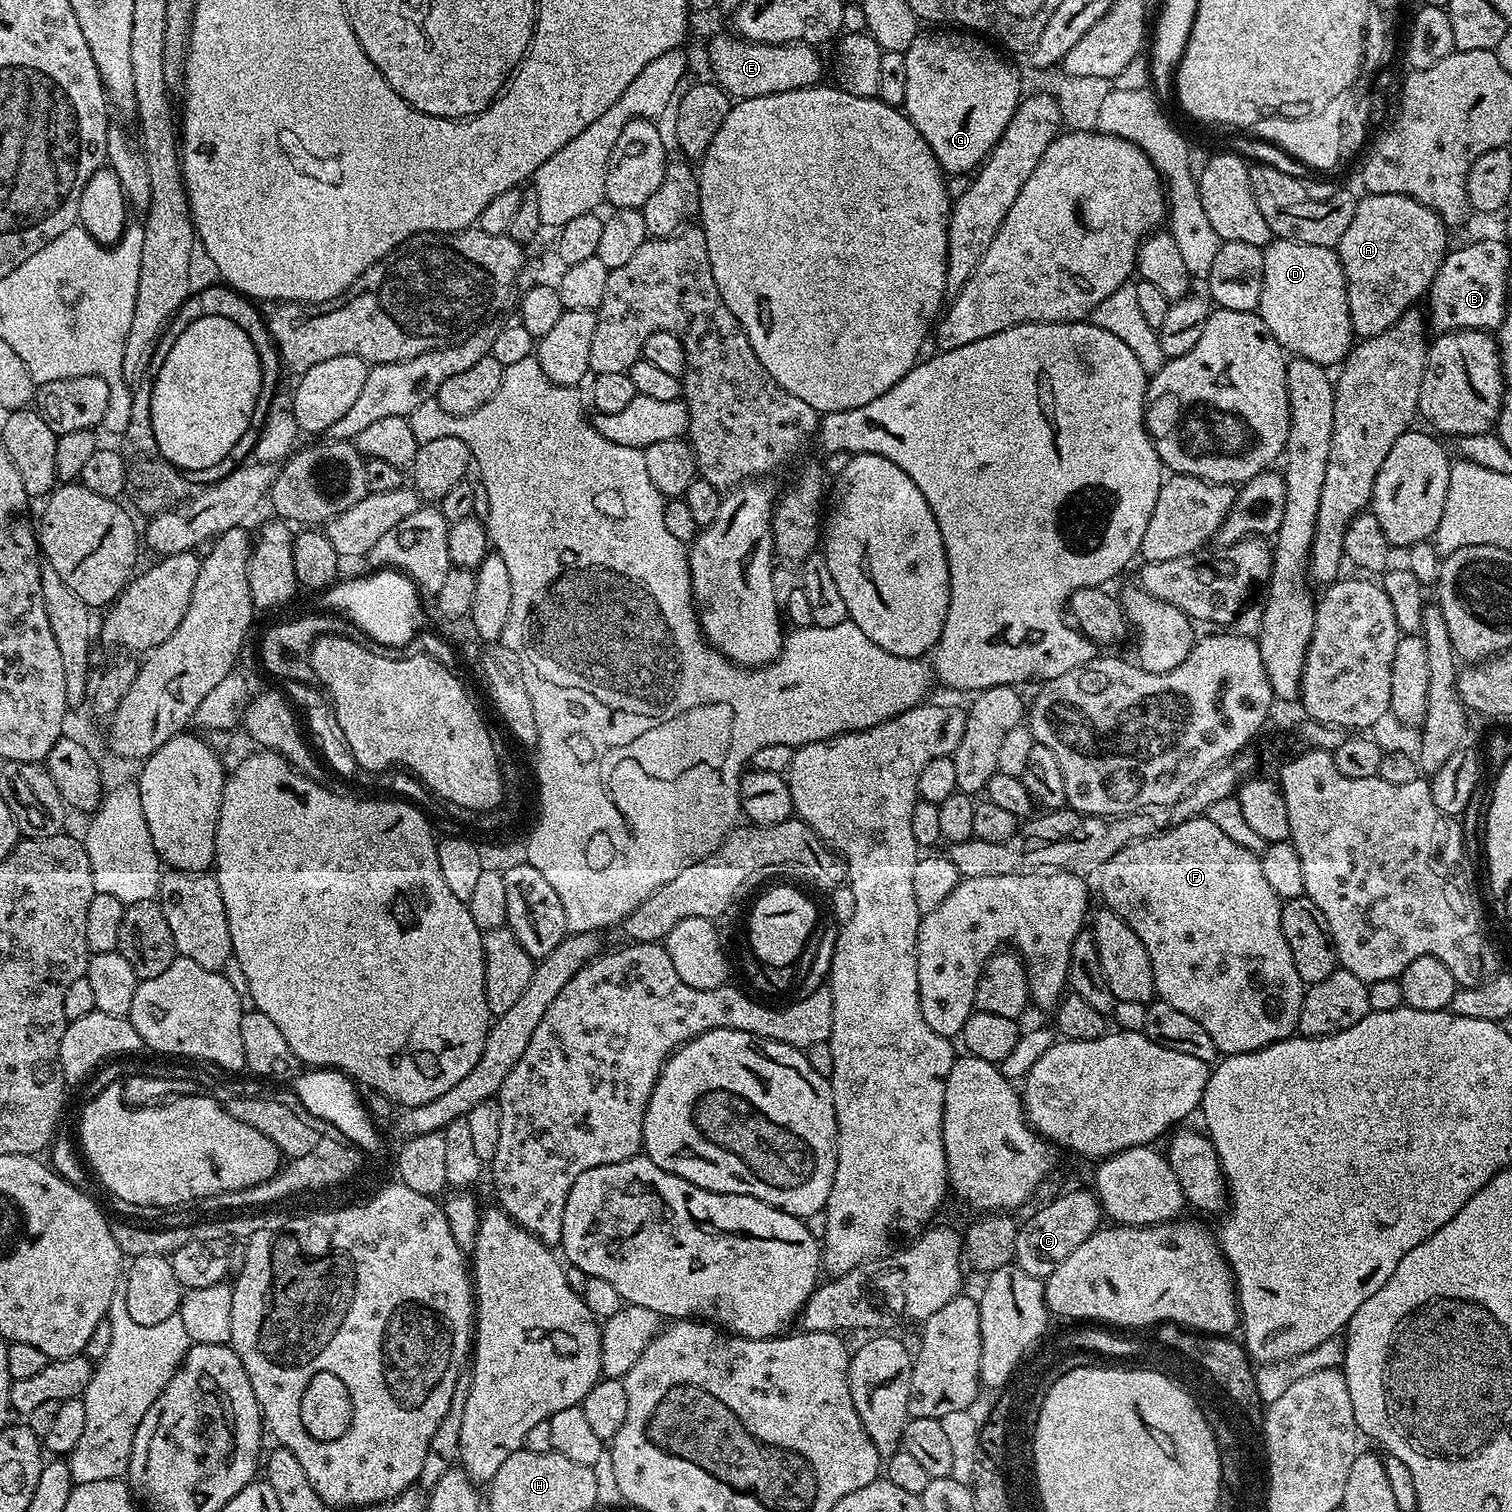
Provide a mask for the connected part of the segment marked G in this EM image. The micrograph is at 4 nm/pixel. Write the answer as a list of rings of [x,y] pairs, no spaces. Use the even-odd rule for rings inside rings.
[[[964,30],[928,31],[932,32],[921,31],[904,53],[906,98],[902,108],[910,118],[910,122],[914,122],[918,134],[926,138],[926,146],[934,150],[934,158],[945,173],[968,171],[971,173],[983,164],[993,146],[1002,138],[1010,118],[1014,118],[1014,110],[1022,99],[1020,76],[1016,73],[1015,66],[1007,64],[999,56],[1001,53],[979,35],[969,34]]]

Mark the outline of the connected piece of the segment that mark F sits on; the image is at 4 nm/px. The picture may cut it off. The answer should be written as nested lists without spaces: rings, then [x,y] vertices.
[[[1201,814],[1167,828],[1157,836],[1127,844],[1122,850],[1118,850],[1118,854],[1114,854],[1114,858],[1110,858],[1110,862],[1106,862],[1104,867],[1099,869],[1099,876],[1100,892],[1104,895],[1103,903],[1119,914],[1126,922],[1126,926],[1134,930],[1134,934],[1138,934],[1142,946],[1146,946],[1146,954],[1150,954],[1156,996],[1170,1002],[1174,1010],[1182,1010],[1182,1014],[1194,1018],[1198,1026],[1203,1026],[1206,1034],[1210,1034],[1211,1040],[1214,1041],[1217,1053],[1233,1056],[1257,1052],[1266,1046],[1278,1043],[1279,1040],[1287,1040],[1297,1031],[1306,985],[1302,982],[1302,978],[1298,978],[1298,969],[1294,966],[1294,958],[1290,955],[1290,946],[1286,946],[1286,934],[1282,934],[1281,898],[1278,894],[1274,894],[1270,882],[1266,882],[1266,877],[1262,874],[1262,862],[1257,853],[1246,850],[1246,846],[1238,846],[1238,842],[1232,841],[1226,833],[1218,830],[1218,826],[1214,826],[1214,822],[1210,822],[1207,815]]]

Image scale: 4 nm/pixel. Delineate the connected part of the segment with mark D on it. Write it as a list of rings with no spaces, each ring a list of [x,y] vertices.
[[[1273,239],[1264,249],[1264,277],[1258,315],[1262,318],[1262,322],[1266,322],[1270,334],[1274,334],[1274,338],[1285,353],[1309,359],[1310,362],[1323,366],[1339,365],[1354,343],[1346,278],[1339,251],[1326,246],[1310,246],[1293,240]]]

